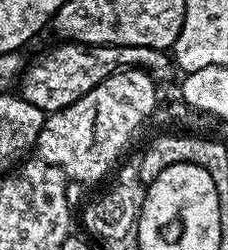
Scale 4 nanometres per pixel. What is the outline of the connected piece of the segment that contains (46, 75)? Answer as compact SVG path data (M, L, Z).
M83 42L58 43L52 50L39 54L23 67L17 83L17 93L33 108L41 108L44 115L69 108L74 101L81 99L87 92L97 88L107 77L121 70L146 70L156 80L167 78L173 71L173 62L164 51L154 50L148 46L86 46Z

